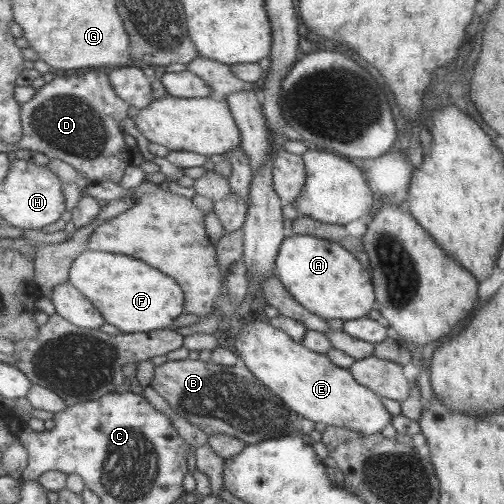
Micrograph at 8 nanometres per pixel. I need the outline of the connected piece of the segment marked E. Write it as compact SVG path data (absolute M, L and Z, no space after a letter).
M256 315L242 325L234 346L251 373L300 417L367 435L381 433L385 426L393 424L393 416L381 402L382 397L357 382L349 369L337 366L326 354L307 348L263 316Z

